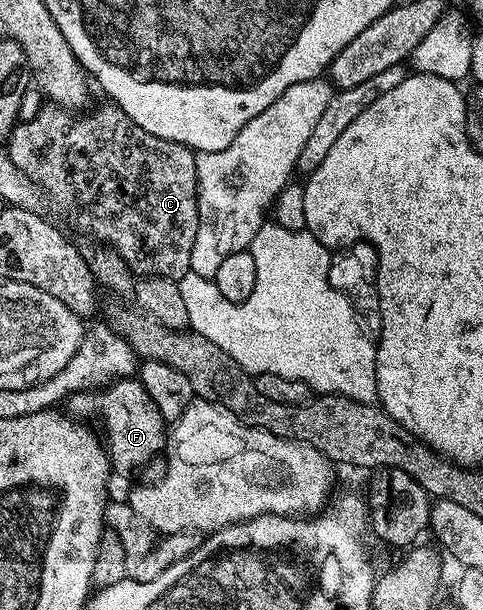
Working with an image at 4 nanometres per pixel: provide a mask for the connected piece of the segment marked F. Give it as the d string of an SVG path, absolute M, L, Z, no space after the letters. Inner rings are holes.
M133 377L121 378L99 389L97 392L81 390L68 398L69 417L75 420L90 420L93 414L102 417L102 430L106 454L110 457L111 467L122 474L130 474L163 453L168 423L160 416L160 408L152 404L142 383Z

